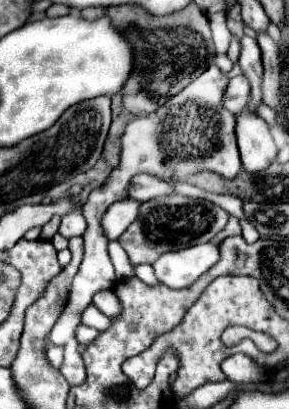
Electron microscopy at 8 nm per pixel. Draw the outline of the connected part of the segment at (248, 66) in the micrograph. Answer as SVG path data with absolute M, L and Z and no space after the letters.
M242 37L240 39L240 59L238 59L238 65L242 69L242 73L246 75L246 79L250 81L250 87L252 87L252 97L250 97L250 103L248 103L248 109L256 111L258 103L262 103L262 91L260 91L260 85L262 85L262 59L260 59L260 47L256 43L256 39L248 39L248 37Z

